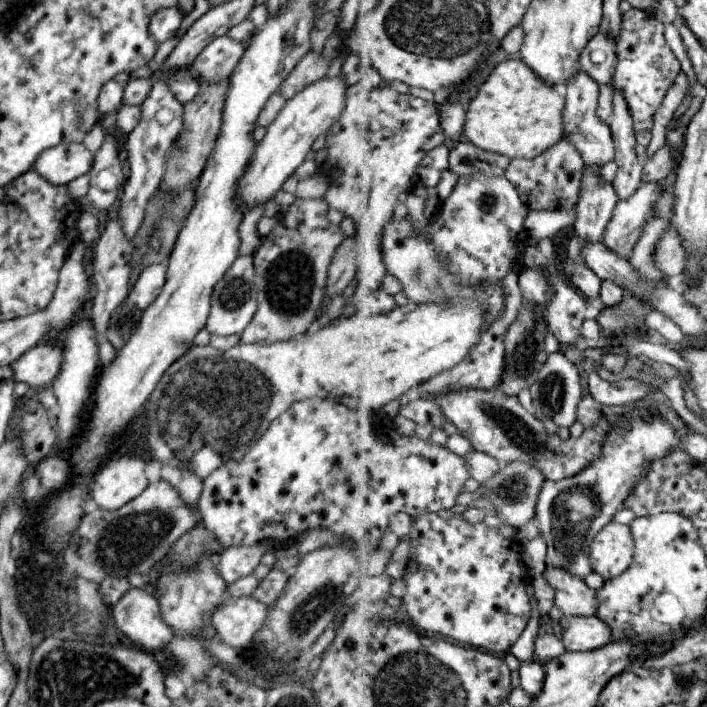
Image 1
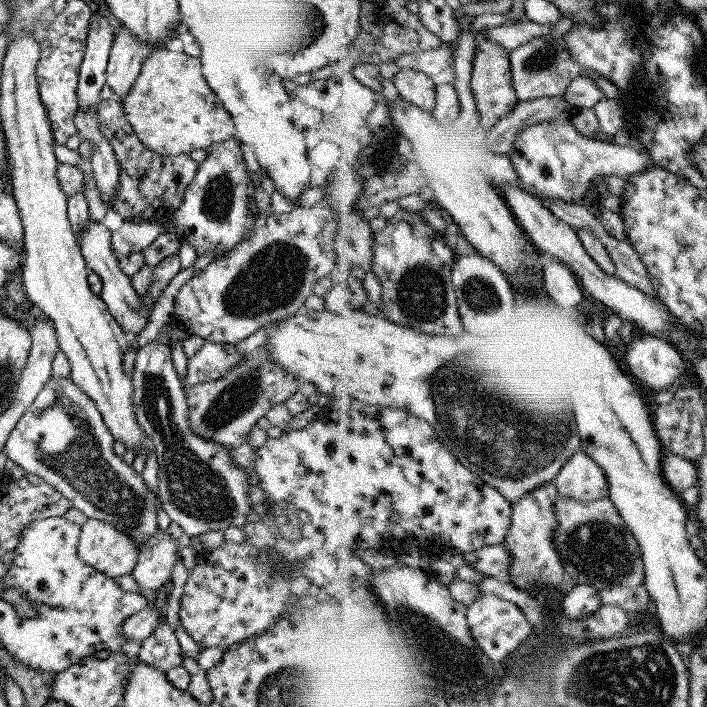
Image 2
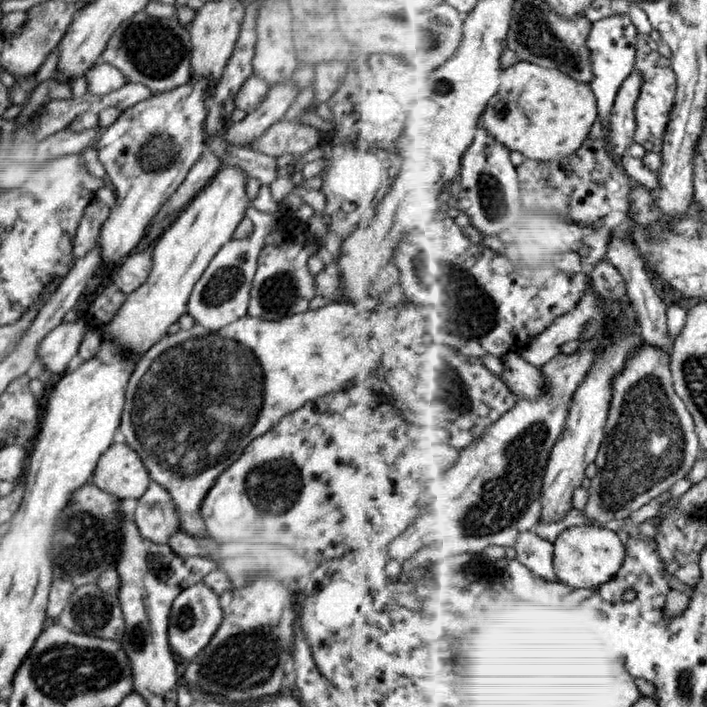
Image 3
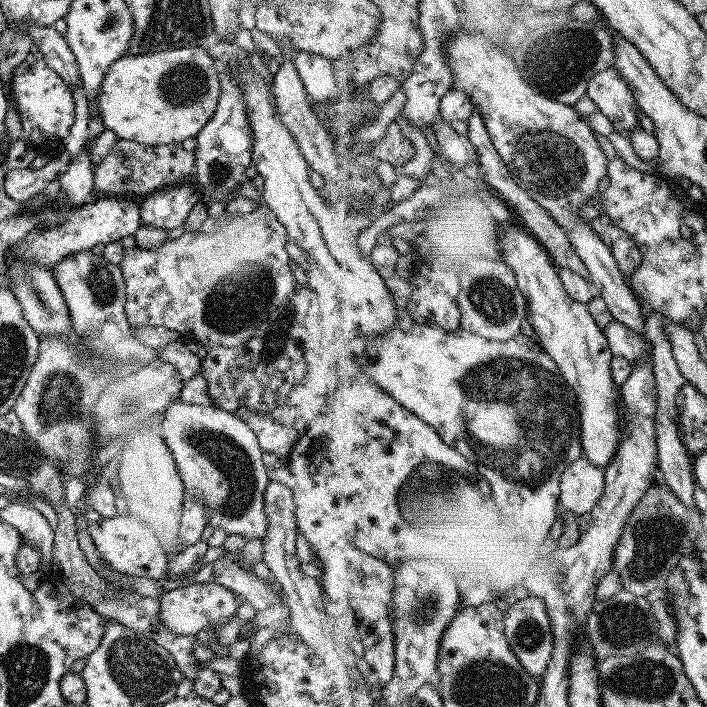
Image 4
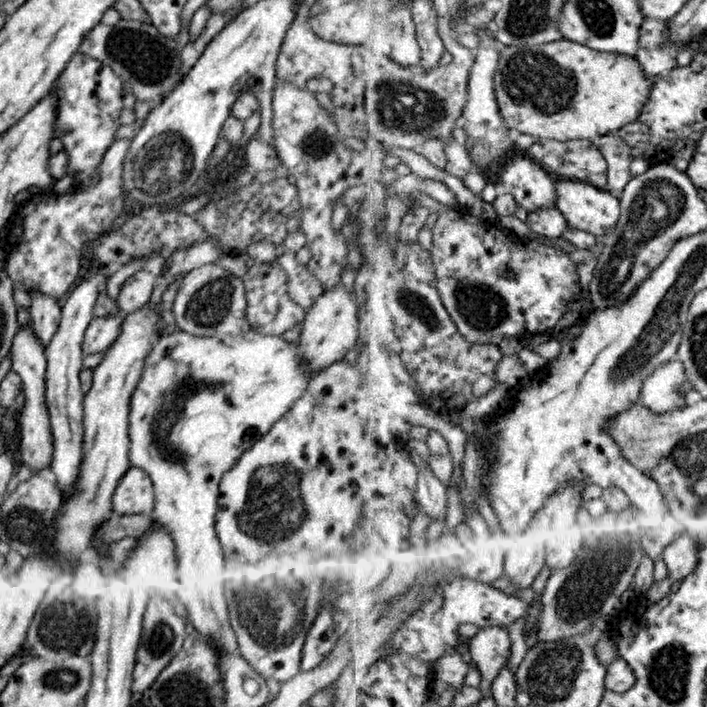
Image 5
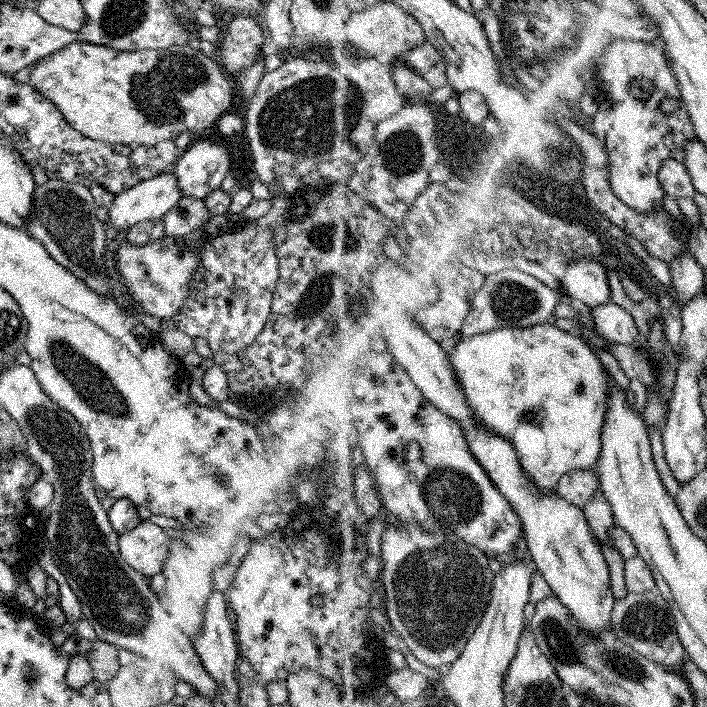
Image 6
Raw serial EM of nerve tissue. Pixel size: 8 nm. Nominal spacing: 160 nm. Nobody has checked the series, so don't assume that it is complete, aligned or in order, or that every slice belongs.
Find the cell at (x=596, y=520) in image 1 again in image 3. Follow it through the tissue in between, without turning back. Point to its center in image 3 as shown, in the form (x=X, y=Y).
(x=650, y=444)

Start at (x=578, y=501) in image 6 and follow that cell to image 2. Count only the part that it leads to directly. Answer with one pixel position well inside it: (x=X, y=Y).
(x=582, y=479)

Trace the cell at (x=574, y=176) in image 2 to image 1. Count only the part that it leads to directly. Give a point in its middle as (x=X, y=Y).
(x=58, y=165)

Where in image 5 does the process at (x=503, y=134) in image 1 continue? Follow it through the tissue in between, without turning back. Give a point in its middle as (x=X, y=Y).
(x=563, y=91)

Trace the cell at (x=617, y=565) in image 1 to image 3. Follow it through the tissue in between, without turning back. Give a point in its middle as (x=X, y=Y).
(x=586, y=557)

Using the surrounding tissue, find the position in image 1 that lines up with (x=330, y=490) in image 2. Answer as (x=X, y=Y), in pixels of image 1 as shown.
(x=376, y=490)

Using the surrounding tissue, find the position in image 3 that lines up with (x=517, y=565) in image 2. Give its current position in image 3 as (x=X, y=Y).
(x=188, y=555)

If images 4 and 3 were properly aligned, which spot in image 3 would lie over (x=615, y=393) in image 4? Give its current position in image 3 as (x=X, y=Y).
(x=90, y=383)

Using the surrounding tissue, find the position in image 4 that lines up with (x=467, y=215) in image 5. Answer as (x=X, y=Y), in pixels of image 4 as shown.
(x=246, y=216)

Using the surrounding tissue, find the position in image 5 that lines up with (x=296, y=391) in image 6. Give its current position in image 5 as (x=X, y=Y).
(x=416, y=383)

